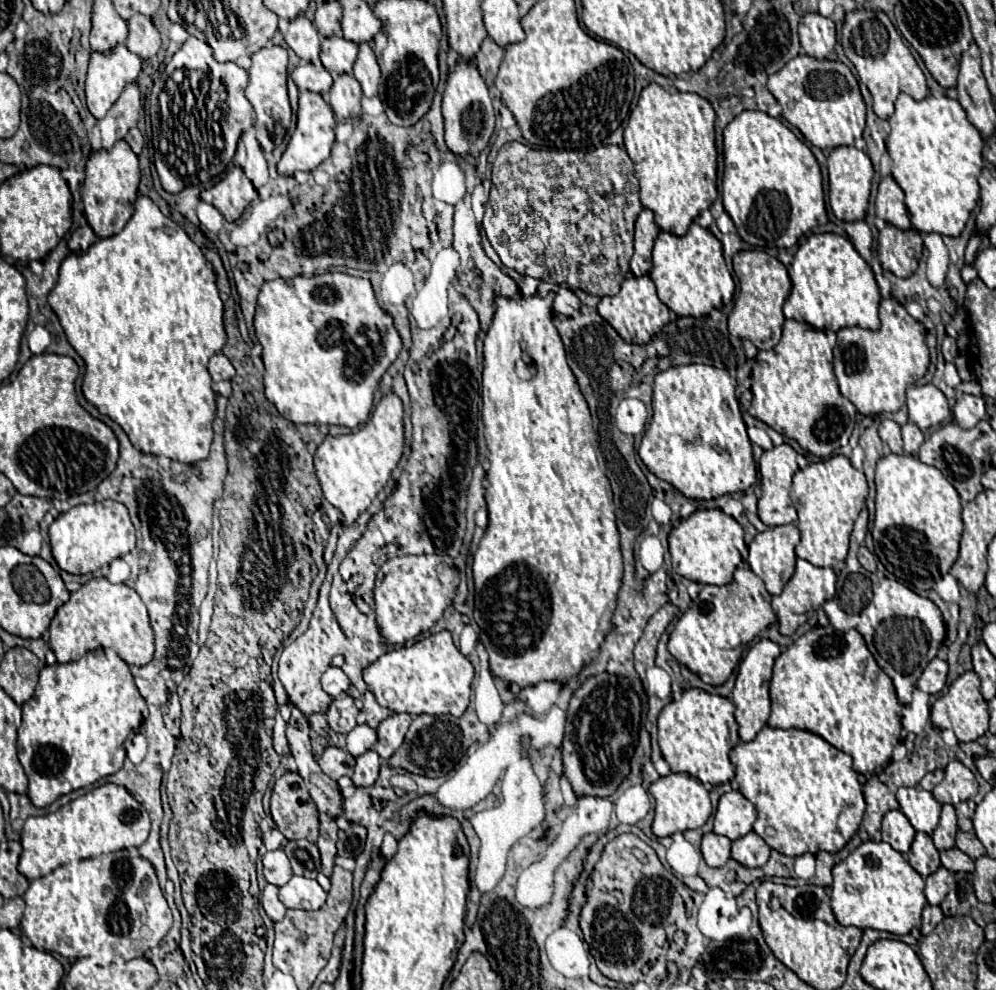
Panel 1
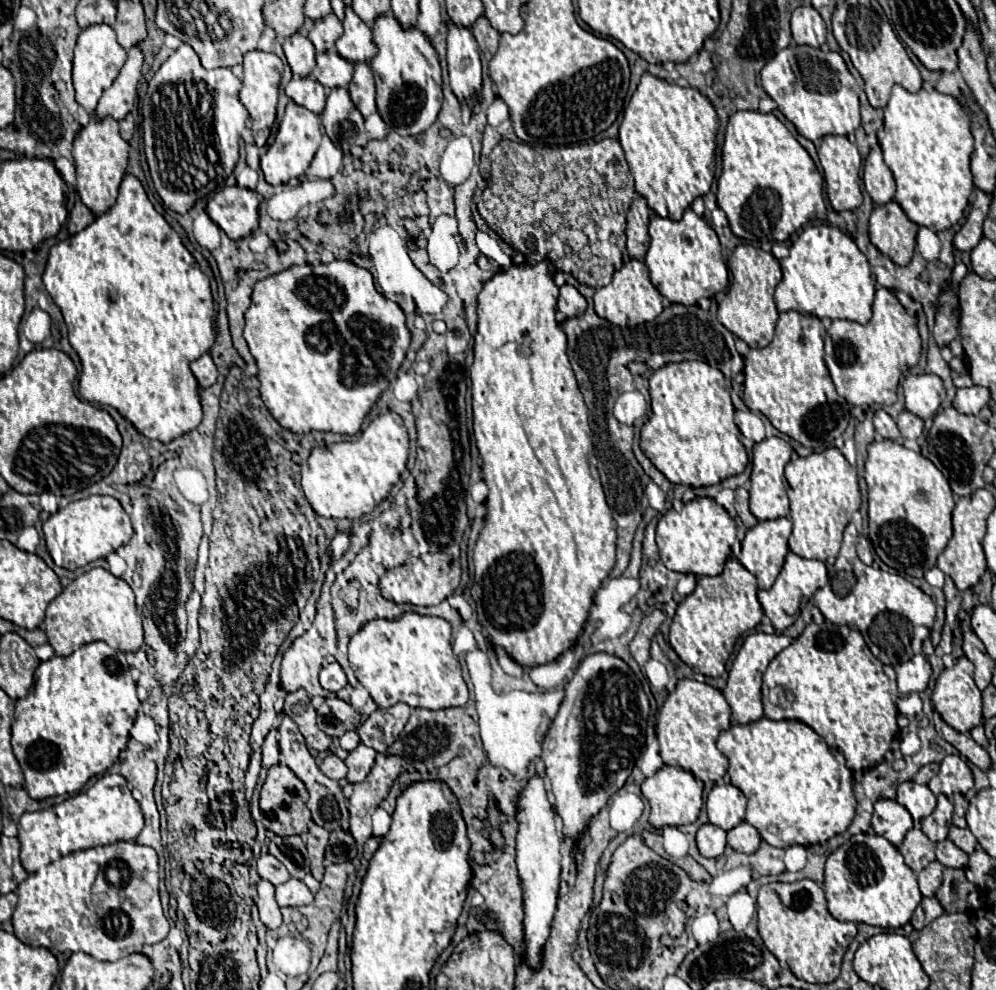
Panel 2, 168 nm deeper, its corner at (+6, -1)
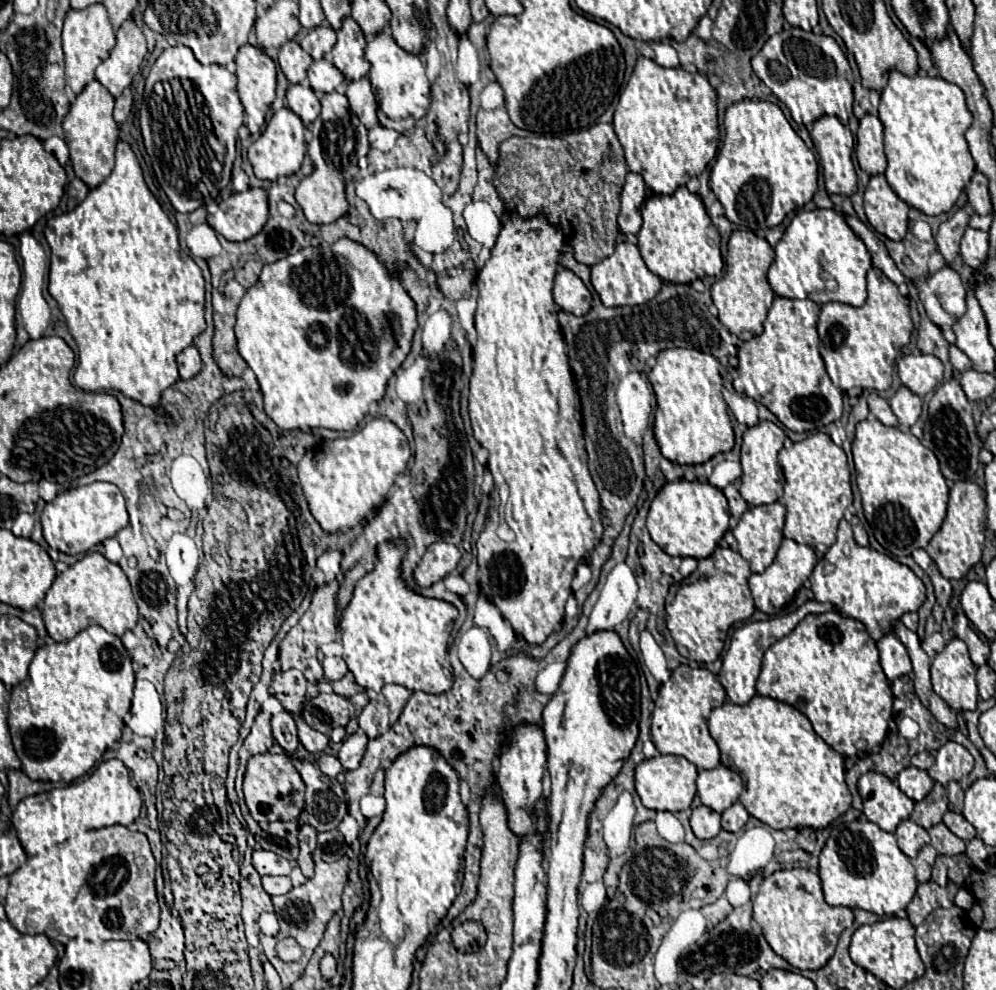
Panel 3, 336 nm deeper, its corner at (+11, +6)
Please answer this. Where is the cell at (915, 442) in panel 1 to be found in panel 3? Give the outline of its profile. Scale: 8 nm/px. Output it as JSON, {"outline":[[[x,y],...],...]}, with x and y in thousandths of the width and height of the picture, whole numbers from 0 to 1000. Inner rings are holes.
{"outline":[[[907,389],[901,393],[901,397],[893,403],[893,409],[897,413],[897,417],[901,419],[903,427],[907,427],[909,431],[915,431],[923,419],[925,419],[925,401],[919,399],[917,395],[909,393]]]}

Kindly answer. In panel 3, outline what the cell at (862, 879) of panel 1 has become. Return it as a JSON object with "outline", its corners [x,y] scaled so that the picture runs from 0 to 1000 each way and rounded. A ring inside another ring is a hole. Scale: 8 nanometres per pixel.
{"outline":[[[870,827],[842,831],[834,837],[822,864],[822,886],[832,914],[868,918],[885,926],[897,926],[901,920],[907,920],[921,898],[917,872],[903,858],[899,843],[883,837]]]}

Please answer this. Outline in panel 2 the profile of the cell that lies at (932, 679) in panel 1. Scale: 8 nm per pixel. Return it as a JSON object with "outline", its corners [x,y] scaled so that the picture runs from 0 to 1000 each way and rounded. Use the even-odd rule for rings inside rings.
{"outline":[[[920,661],[912,669],[900,671],[898,679],[902,683],[902,697],[906,701],[928,699],[932,695],[934,683],[936,683],[936,675],[934,675],[928,661]]]}

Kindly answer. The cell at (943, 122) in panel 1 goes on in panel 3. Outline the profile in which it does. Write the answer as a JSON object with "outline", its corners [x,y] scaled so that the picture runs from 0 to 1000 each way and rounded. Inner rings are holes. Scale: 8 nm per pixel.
{"outline":[[[893,74],[893,84],[885,92],[883,120],[889,128],[889,179],[897,193],[929,217],[951,215],[979,175],[969,132],[977,118],[969,106],[967,92],[945,78]]]}

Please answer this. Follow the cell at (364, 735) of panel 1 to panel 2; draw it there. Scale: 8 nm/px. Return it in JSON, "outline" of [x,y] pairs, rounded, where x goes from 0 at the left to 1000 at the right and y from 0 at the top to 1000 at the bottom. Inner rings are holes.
{"outline":[[[353,737],[353,739],[347,739],[347,741],[341,745],[341,754],[343,754],[345,758],[349,758],[349,760],[355,758],[359,752],[361,752],[361,743],[359,743],[359,739],[355,739],[355,737]]]}

